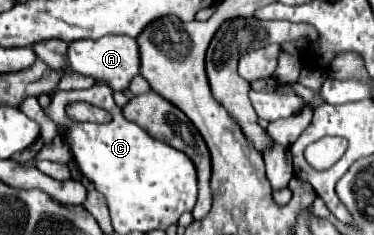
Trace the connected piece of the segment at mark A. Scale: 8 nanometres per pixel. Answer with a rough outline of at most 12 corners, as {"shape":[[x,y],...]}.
{"shape":[[126,35],[68,45],[68,65],[114,91],[140,73]]}

